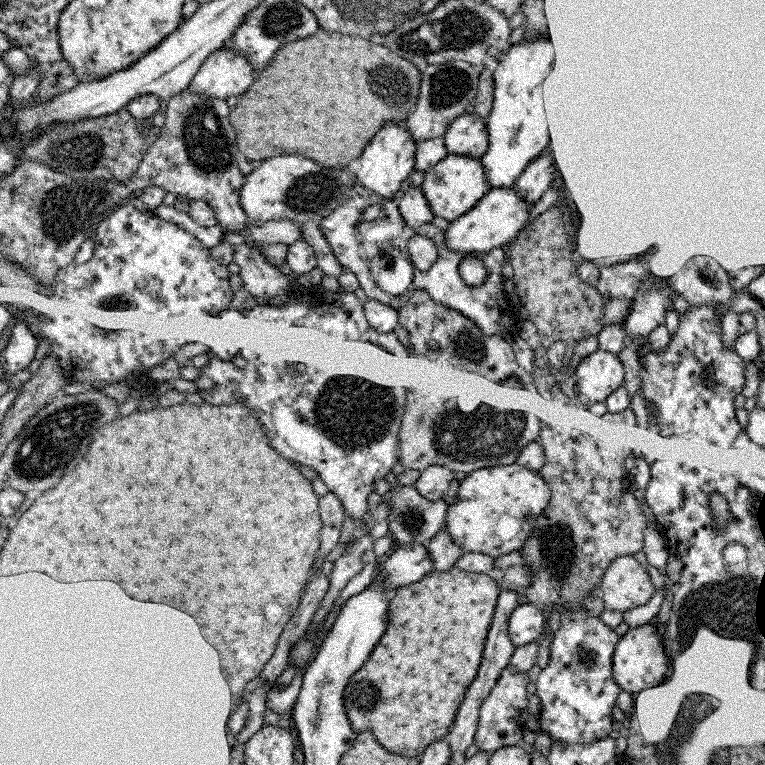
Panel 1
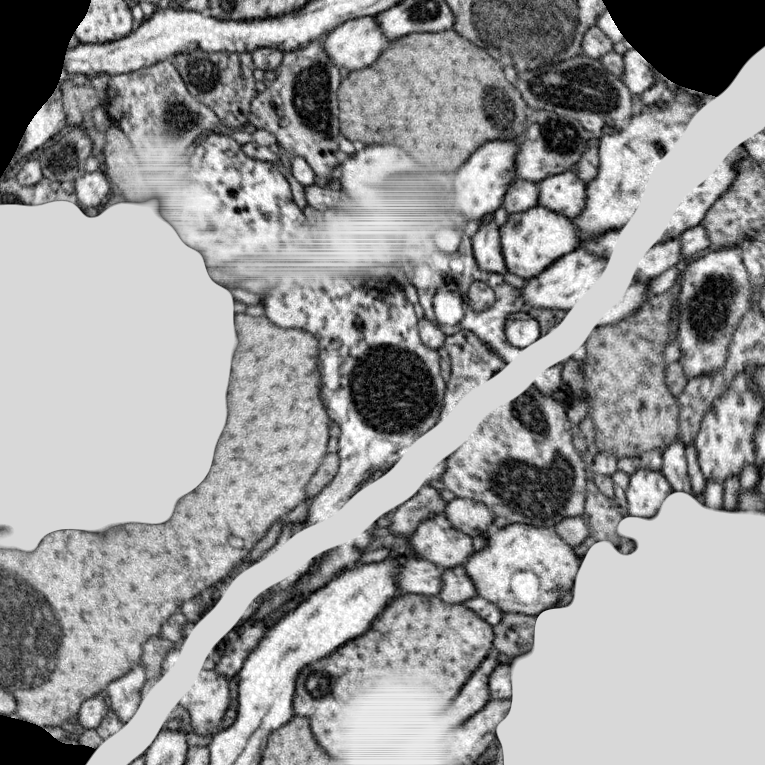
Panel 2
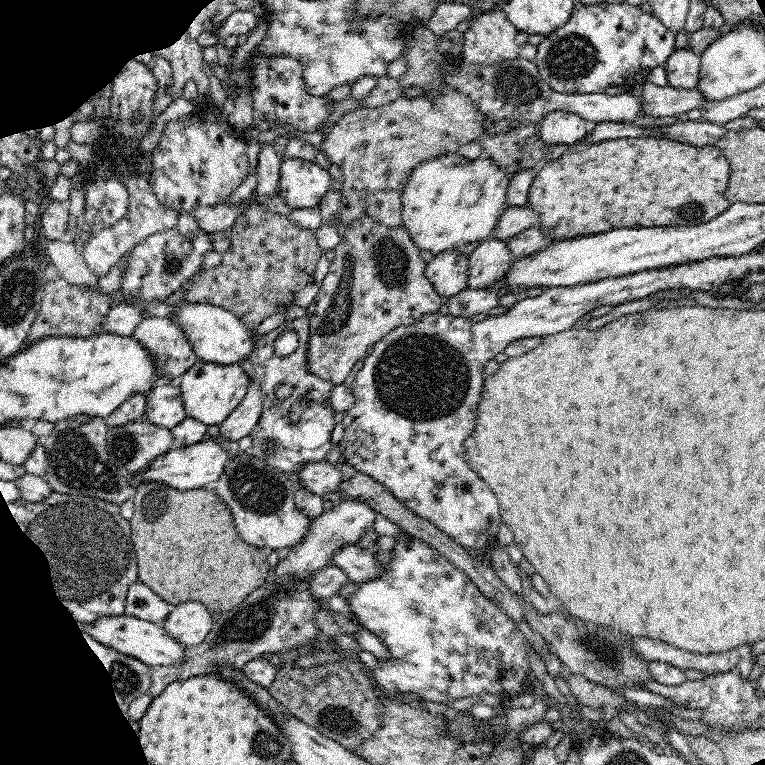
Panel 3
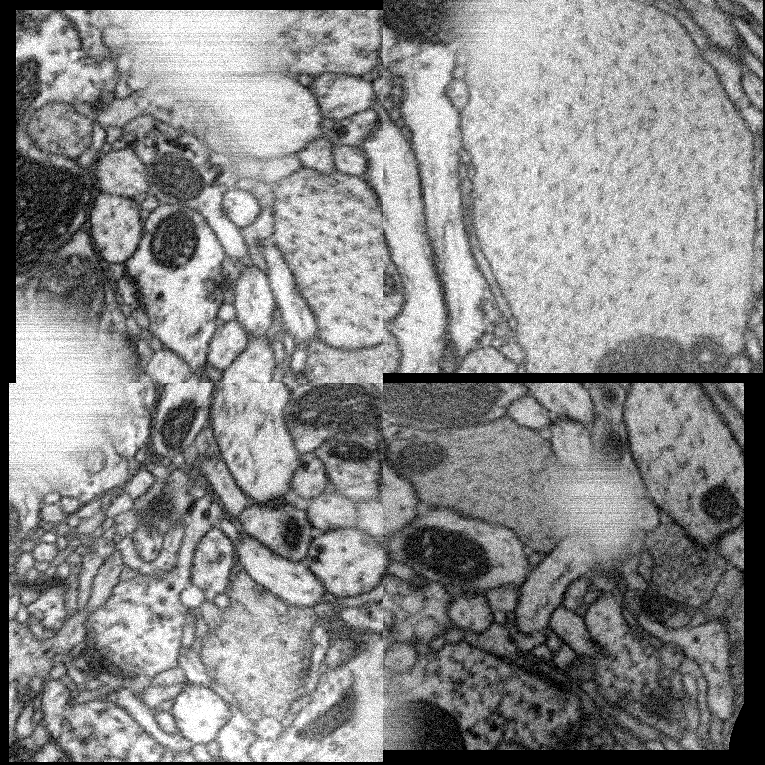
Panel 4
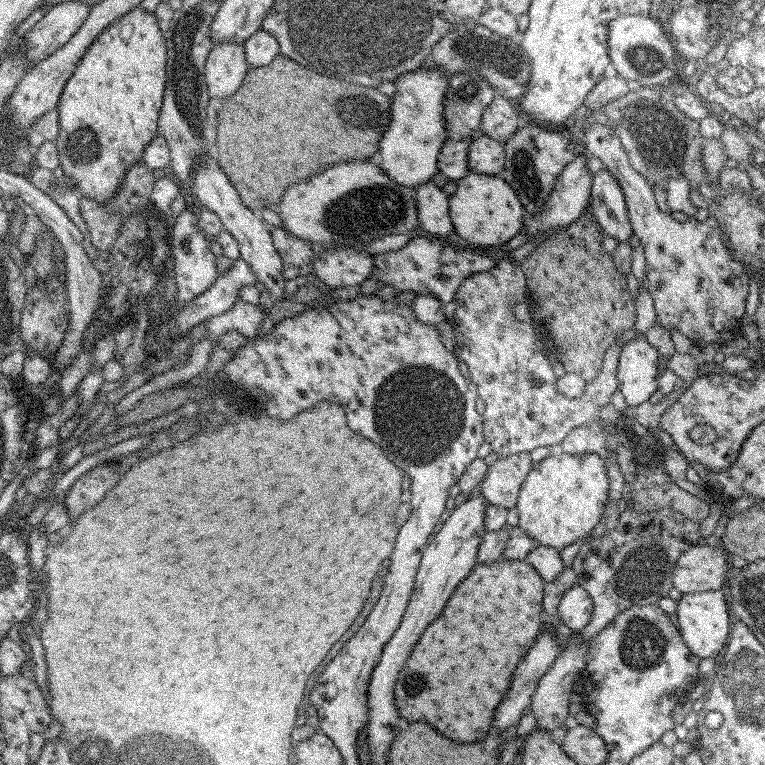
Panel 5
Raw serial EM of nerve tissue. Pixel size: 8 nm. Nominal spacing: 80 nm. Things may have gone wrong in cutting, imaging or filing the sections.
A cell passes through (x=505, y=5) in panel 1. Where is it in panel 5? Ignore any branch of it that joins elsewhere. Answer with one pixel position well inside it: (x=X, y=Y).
(x=517, y=0)

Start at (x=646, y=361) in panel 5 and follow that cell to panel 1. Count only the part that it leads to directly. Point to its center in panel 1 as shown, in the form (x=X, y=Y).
(x=601, y=372)

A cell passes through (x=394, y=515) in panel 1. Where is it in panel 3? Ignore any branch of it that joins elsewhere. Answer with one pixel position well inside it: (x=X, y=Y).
(x=490, y=264)

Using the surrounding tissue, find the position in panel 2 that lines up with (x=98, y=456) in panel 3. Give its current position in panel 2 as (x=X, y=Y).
(x=580, y=108)

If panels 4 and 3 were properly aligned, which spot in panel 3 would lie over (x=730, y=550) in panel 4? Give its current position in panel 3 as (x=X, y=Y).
(x=328, y=750)

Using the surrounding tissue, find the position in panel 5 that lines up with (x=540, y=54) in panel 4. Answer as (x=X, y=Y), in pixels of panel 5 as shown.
(x=331, y=490)

